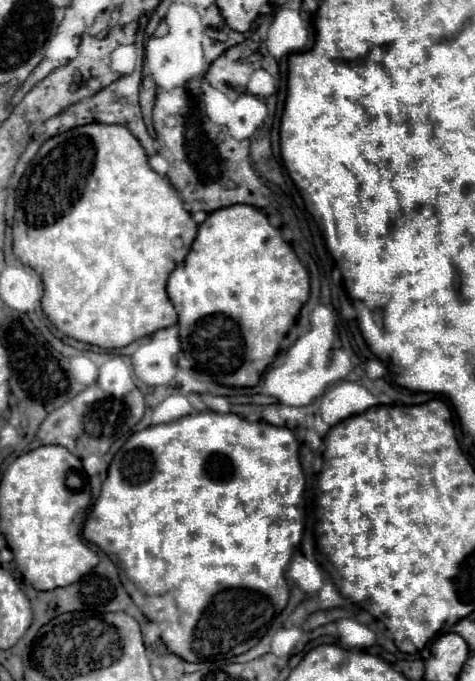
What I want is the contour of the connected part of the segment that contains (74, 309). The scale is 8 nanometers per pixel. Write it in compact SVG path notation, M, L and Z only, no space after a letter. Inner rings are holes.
M86 124L86 126L78 126L72 128L68 132L62 132L50 140L46 140L38 154L32 158L32 162L28 164L20 186L18 186L18 208L16 208L16 216L14 216L14 254L22 260L22 264L34 268L42 282L44 282L44 298L42 298L42 310L48 316L48 320L66 336L76 338L80 342L88 342L106 350L112 348L122 348L128 346L130 342L142 338L142 336L150 336L160 328L168 328L172 324L178 322L176 310L172 306L172 302L168 300L166 294L166 280L170 276L170 272L176 268L178 262L184 260L184 256L190 252L190 246L196 238L198 226L192 220L190 212L184 210L182 200L178 198L176 188L170 184L168 178L156 174L150 166L148 166L148 156L144 152L144 148L140 146L140 142L136 140L136 136L130 134L128 128L124 126L110 126L110 124Z

